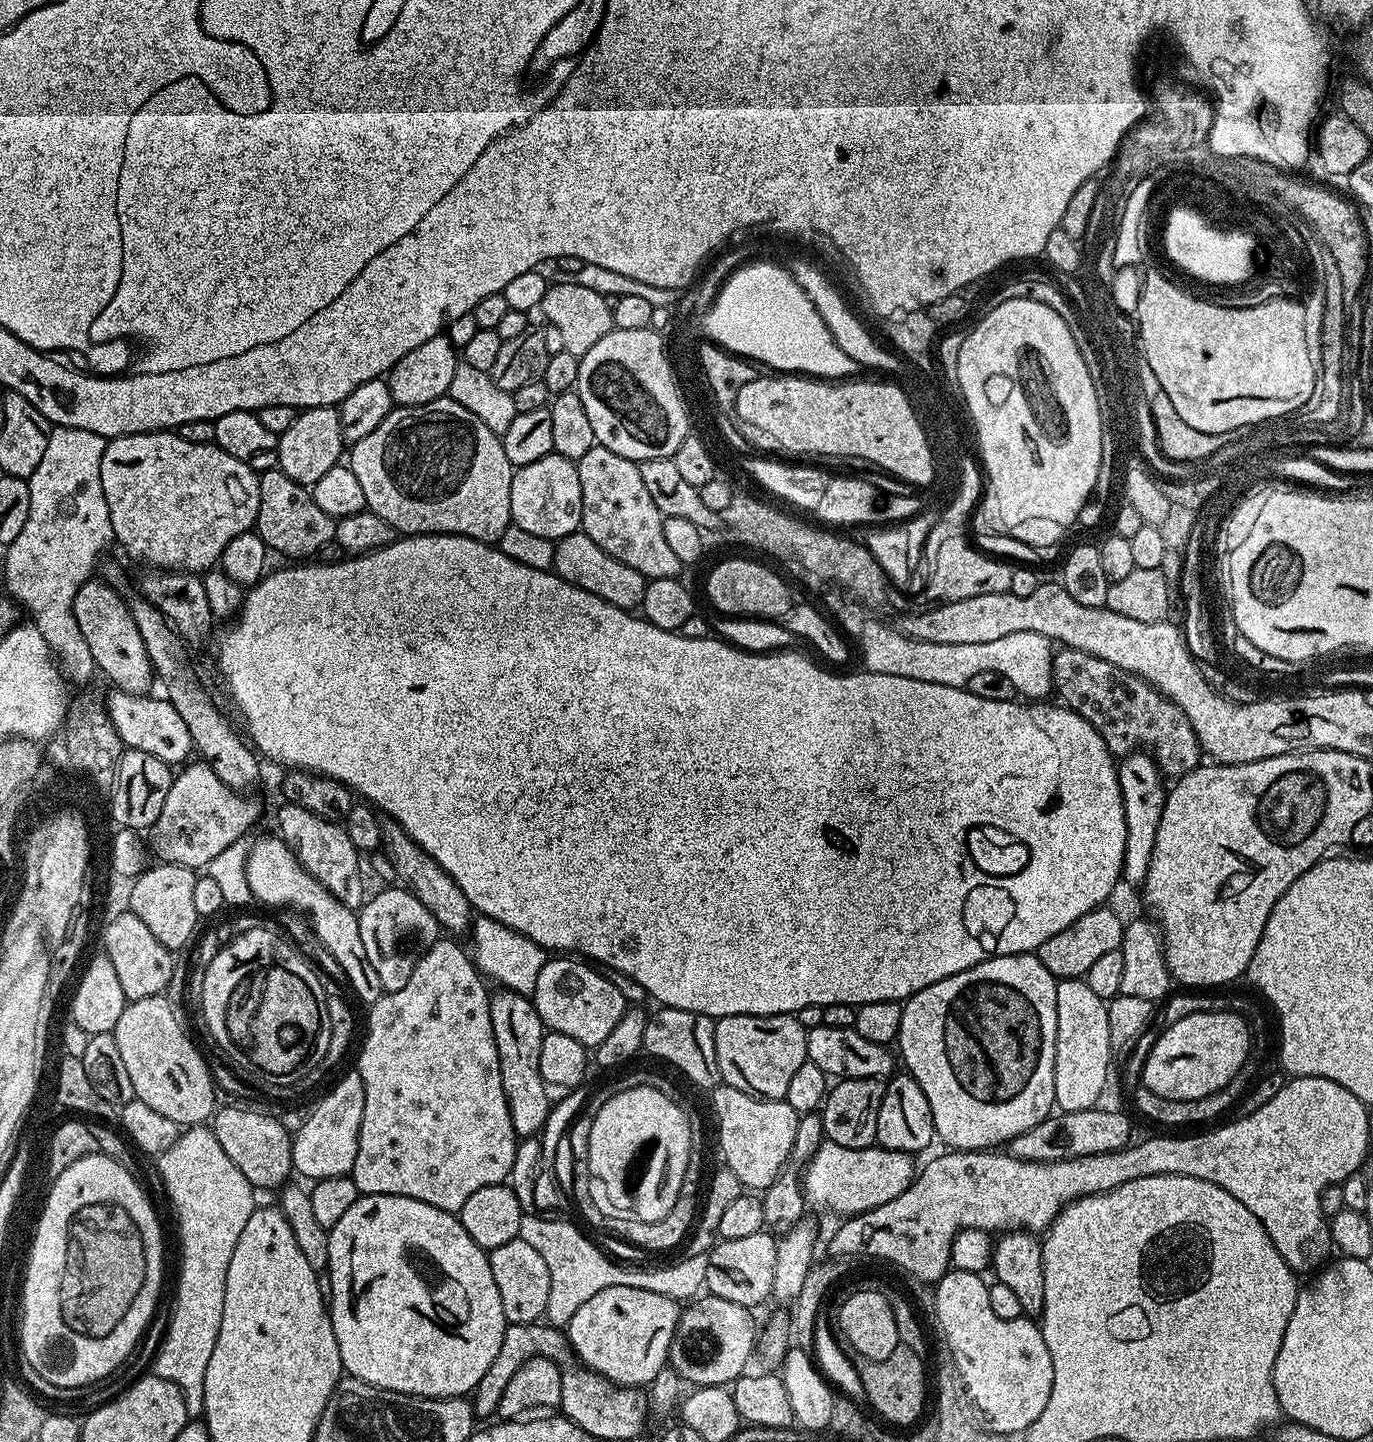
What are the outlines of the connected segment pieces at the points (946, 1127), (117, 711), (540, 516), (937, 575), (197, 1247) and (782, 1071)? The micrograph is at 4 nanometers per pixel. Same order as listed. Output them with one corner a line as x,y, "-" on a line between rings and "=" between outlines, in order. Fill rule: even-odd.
1019,952
1013,956
992,956
988,960
976,964
973,968
962,970
950,978
942,978
942,982
934,982
934,986
926,986
918,994
908,997
902,1004
902,1026
898,1037
900,1056
904,1059
906,1072
916,1080
930,1106
933,1115
935,1135
944,1139
952,1150
992,1150
997,1146
1007,1145
1018,1134
1030,1130
1030,1126
1038,1126
1038,1122
1049,1119
1053,1115
1056,1095
1054,1094
1054,1046
1058,1030
1058,1010
1056,1009
1055,976
1042,966
1042,962
1031,952
=
111,689
105,697
105,709
113,728
120,736
123,745
153,754
170,766
183,765
193,753
193,739
181,714
166,698
154,698
150,694
132,695
120,689
=
553,454
516,468
510,482
510,514
515,527
553,542
577,531
582,518
582,482
578,482
576,464
=
937,526
928,536
924,549
926,561
926,596
932,602
947,602
962,598
978,598
978,594
998,594
1007,592
1012,577
1013,565
1000,558
993,558
968,545
966,537
959,531
948,530
=
192,1126
181,1131
174,1146
167,1148
155,1164
160,1171
160,1180
168,1191
168,1200
176,1211
176,1224
180,1227
180,1277
176,1280
176,1305
172,1308
172,1321
169,1322
168,1333
156,1352
154,1372
166,1382
174,1382
174,1386
182,1390
189,1417
200,1418
204,1414
206,1366
210,1366
210,1354
214,1354
214,1342
218,1342
218,1330
222,1326
226,1270
230,1270
234,1246
238,1246
238,1234
242,1234
250,1214
258,1207
257,1193
242,1170
238,1170
238,1166
230,1162
226,1150
222,1150
218,1138
214,1138
211,1127
208,1126
=
795,1015
786,1016
721,1016
715,1021
714,1050
718,1058
720,1079
727,1087
737,1088
761,1100
782,1100
798,1066
806,1063
808,1029
796,1021

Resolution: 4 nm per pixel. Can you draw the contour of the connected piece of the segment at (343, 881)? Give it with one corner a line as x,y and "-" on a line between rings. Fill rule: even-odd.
281,803
276,812
276,824
280,839
285,840
290,850
298,858
298,862
317,880
338,902
353,910
359,909
366,899
364,880
356,876
360,872
361,853
357,852
354,842
350,842
350,834
346,834
343,823
326,818
318,818
318,814
310,814
306,806

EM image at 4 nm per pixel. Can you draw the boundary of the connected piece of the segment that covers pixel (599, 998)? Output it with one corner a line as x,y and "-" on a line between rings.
576,958
549,959
542,966
542,974
538,974
538,986
534,986
530,999
545,1029
570,1034
574,1042
595,1050
623,1018
626,1001
618,986
614,986
607,975
599,976
595,967
587,966
592,967

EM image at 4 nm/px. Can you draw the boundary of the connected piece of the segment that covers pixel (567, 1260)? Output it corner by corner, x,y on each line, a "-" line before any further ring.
526,1214
520,1223
519,1239
529,1242
549,1267
550,1295
544,1316
551,1327
567,1327
579,1307
608,1286
632,1286
634,1289
651,1290
679,1302
697,1297
704,1288
706,1267
709,1266
707,1256
684,1256
676,1264
656,1270
625,1269
596,1248
572,1223
548,1217
552,1216

